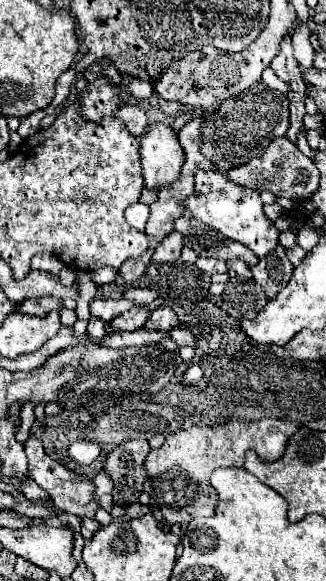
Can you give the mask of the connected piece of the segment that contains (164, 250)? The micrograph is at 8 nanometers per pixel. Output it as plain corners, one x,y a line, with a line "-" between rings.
172,230
160,244
158,248
154,250
152,254
152,260
154,262
174,262
180,258
180,250
182,250
184,242
182,242
182,234

